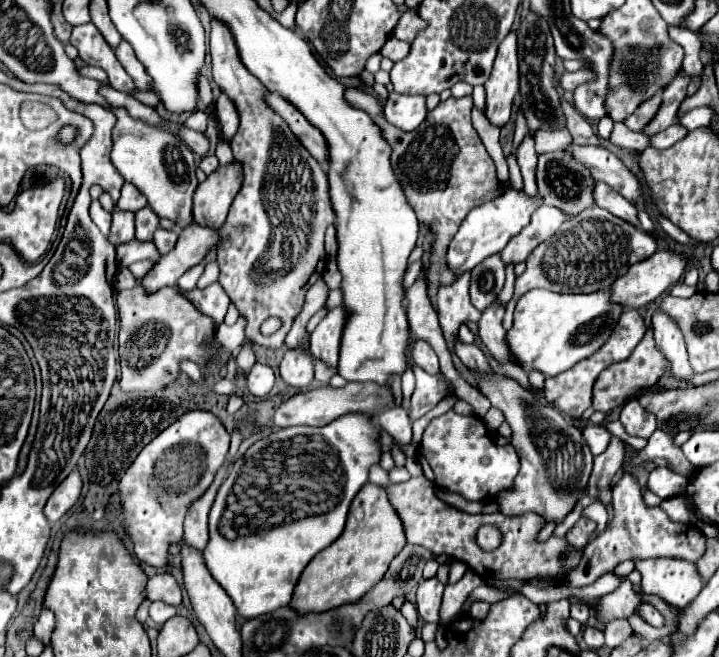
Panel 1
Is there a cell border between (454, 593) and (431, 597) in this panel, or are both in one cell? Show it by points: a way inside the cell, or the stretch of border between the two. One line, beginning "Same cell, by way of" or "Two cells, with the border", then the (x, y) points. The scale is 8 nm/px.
Two cells, with the border (443, 623), (440, 615), (440, 609), (442, 604), (442, 597), (444, 594), (444, 585)

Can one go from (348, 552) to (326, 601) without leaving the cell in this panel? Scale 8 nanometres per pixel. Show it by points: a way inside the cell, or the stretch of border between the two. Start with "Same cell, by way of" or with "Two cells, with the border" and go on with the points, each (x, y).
Same cell, by way of (338, 577)

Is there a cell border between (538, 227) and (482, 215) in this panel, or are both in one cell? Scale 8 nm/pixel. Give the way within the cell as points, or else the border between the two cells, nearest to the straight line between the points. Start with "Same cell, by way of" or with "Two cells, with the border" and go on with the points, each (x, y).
Two cells, with the border (500, 253), (511, 241), (511, 238), (514, 238), (529, 224), (531, 214), (534, 214), (535, 210), (538, 210), (542, 204)

